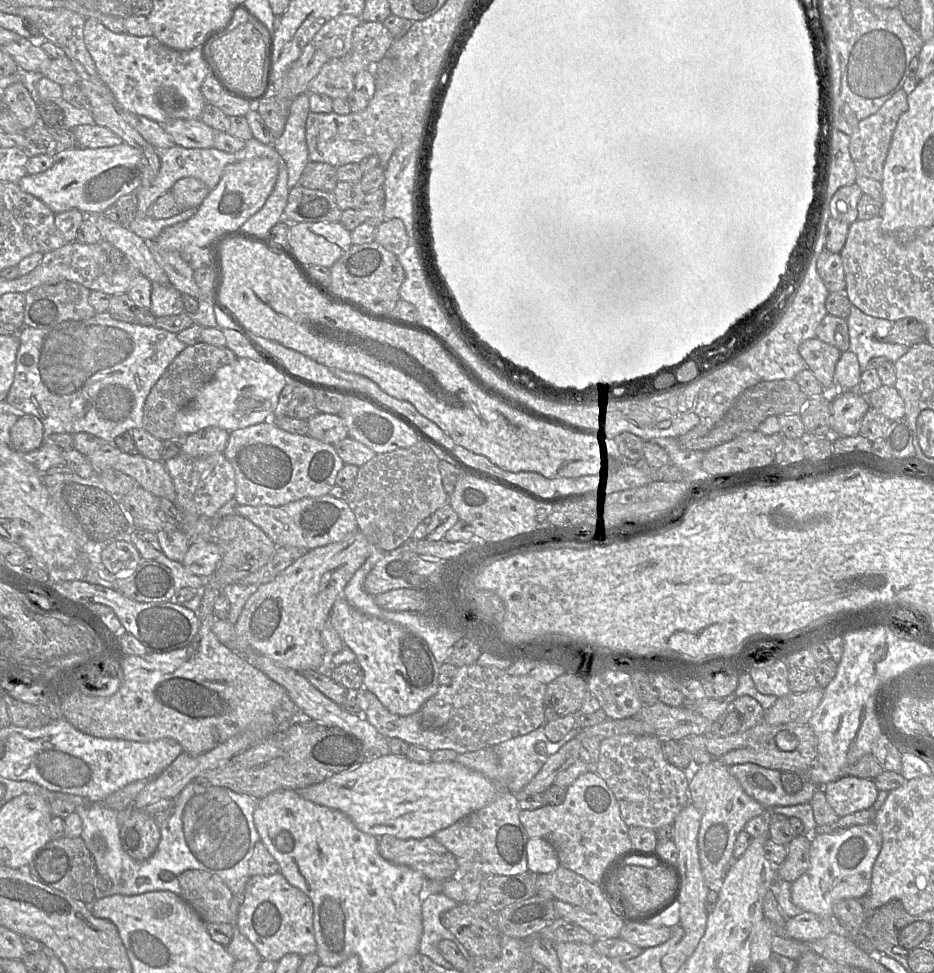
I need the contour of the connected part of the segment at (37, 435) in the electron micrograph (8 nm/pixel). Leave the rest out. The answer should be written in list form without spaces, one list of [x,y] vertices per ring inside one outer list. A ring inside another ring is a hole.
[[[31,414],[18,417],[10,429],[10,437],[11,447],[25,456],[36,452],[46,441],[42,422]]]

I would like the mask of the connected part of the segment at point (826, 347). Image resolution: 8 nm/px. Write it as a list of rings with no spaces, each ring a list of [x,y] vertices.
[[[817,338],[806,340],[799,347],[799,354],[807,369],[827,392],[838,391],[835,389],[834,372],[841,353],[837,348]]]

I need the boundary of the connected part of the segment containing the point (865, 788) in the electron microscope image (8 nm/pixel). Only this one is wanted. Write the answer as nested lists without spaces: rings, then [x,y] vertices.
[[[854,776],[840,777],[824,786],[827,802],[839,817],[869,809],[878,792],[873,780]]]

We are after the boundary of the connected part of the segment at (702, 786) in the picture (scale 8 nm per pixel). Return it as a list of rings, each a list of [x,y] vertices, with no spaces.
[[[722,763],[693,766],[688,786],[689,803],[701,813],[698,854],[702,873],[709,889],[717,892],[717,886],[720,884],[721,887],[721,882],[733,861],[733,849],[738,834],[749,820],[766,810],[743,790],[728,767]]]

